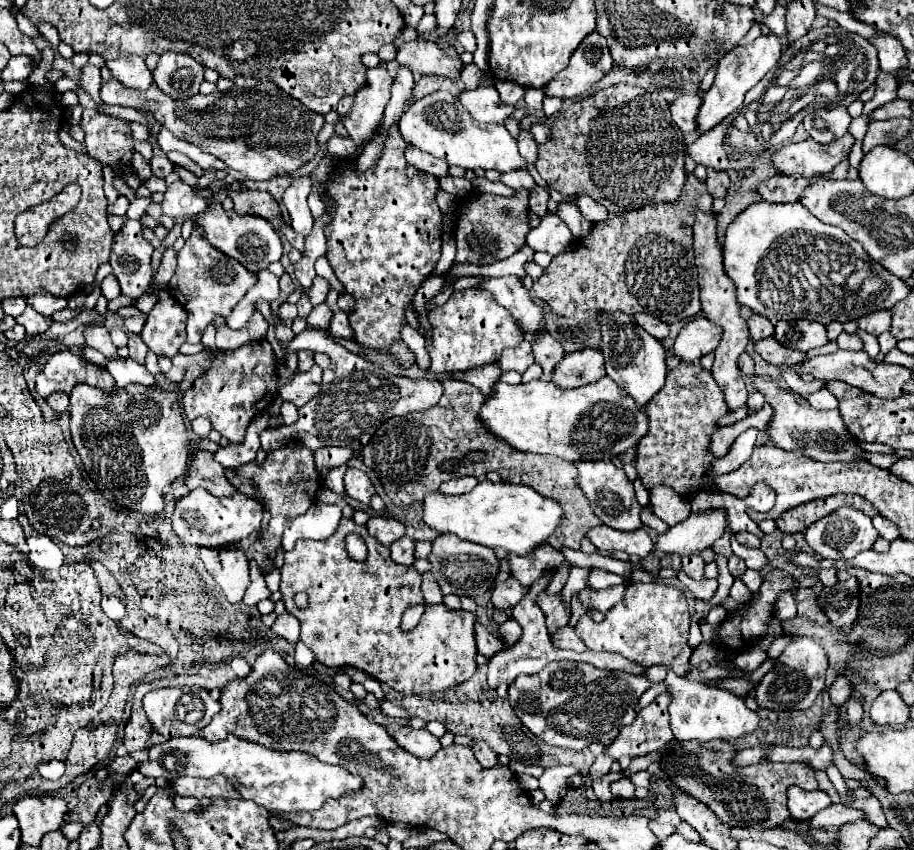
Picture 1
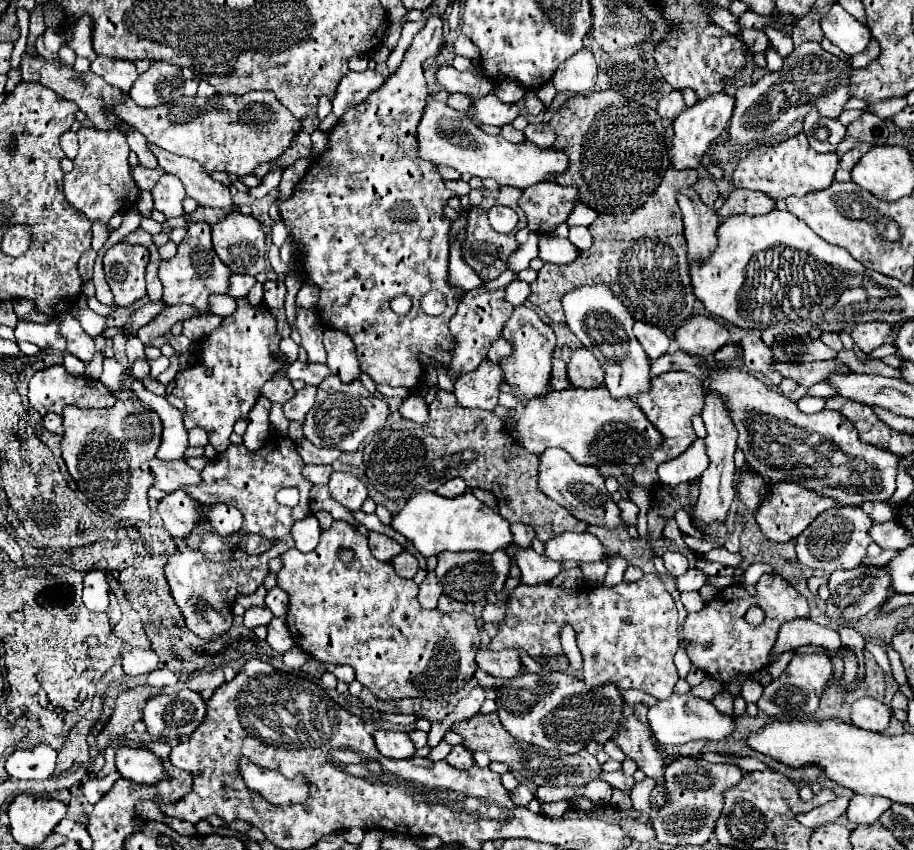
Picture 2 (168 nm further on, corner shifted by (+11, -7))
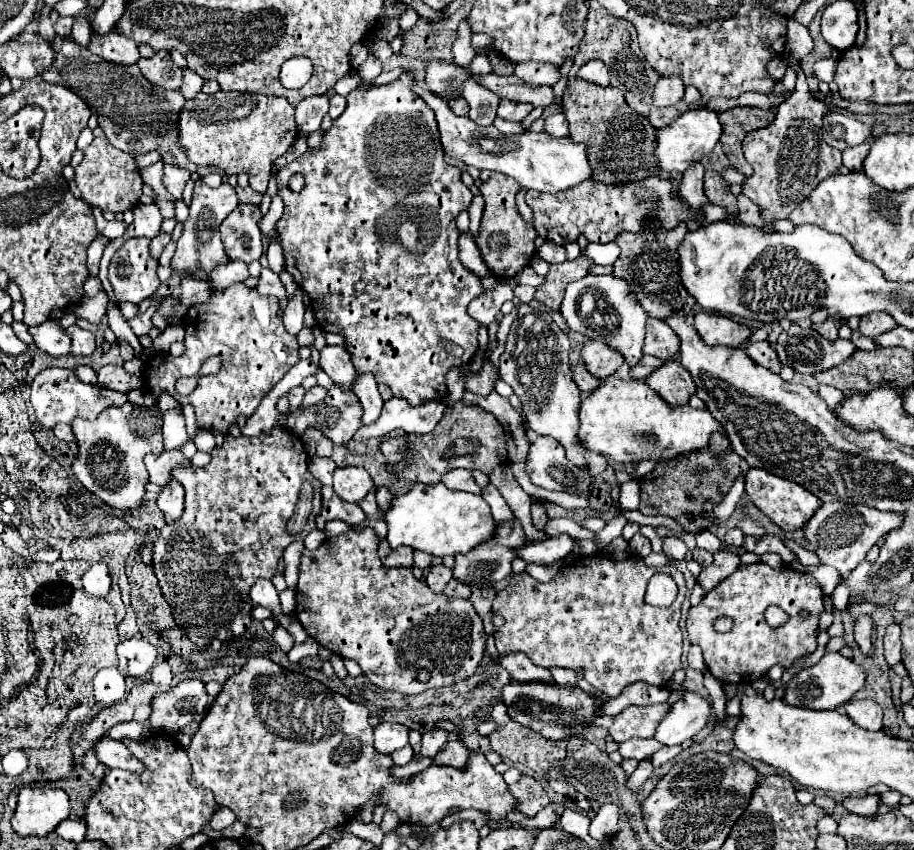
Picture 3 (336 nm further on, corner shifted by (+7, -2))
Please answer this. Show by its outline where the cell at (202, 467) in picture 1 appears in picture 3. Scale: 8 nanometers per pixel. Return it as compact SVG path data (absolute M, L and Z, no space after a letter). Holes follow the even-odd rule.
M170 450L170 452L162 452L158 456L154 454L146 454L144 458L148 474L150 474L150 482L156 486L166 486L170 482L170 472L176 466L190 466L190 460L180 452L180 450Z

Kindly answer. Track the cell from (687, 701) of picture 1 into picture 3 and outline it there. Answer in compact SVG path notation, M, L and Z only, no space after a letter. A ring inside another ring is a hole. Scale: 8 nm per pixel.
M686 692L674 706L672 712L660 722L654 738L664 746L682 744L694 738L708 720L710 704L696 692Z

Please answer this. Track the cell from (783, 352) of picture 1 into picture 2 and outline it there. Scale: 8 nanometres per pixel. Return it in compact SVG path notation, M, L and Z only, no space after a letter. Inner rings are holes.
M774 361L774 369L788 379L794 379L796 383L810 387L814 383L824 381L830 373L840 371L840 373L848 373L848 367L836 363L836 361L822 361L822 363L782 363L782 361Z

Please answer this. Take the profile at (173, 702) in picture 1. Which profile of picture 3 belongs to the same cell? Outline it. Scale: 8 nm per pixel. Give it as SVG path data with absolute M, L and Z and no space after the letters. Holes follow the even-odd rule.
M184 680L170 692L154 696L150 724L154 730L176 734L186 724L190 724L198 714L202 714L206 704L208 694L204 690L204 682Z

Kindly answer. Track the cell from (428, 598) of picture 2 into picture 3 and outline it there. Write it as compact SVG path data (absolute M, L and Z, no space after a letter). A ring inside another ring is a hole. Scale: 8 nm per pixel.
M432 566L428 576L426 576L426 582L428 582L432 592L440 594L450 578L452 578L452 570L450 568L446 568L446 566Z

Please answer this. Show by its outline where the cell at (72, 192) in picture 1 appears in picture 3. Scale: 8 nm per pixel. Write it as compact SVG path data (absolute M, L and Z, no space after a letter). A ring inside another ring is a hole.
M104 136L94 138L94 142L84 150L84 160L80 166L76 166L74 182L82 192L82 200L110 212L124 212L134 208L142 196L142 184L144 184L134 158L110 146L110 142L106 142Z

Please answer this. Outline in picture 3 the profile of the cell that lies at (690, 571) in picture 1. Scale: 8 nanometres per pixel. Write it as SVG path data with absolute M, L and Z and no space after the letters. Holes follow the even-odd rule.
M664 536L664 538L662 538L662 552L668 554L670 558L674 558L674 560L684 560L688 548L686 548L686 544L684 544L680 538Z

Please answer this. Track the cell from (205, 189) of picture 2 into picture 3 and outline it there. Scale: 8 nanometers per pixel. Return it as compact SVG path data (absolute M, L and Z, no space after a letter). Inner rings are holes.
M56 34L52 48L55 52L54 64L48 72L42 74L42 78L60 86L68 84L66 88L86 100L92 114L98 116L100 128L112 146L128 152L134 158L156 150L164 162L196 172L196 164L192 164L186 150L178 146L178 110L182 110L186 104L178 90L162 90L160 86L150 86L150 82L142 78L142 72L136 64L110 64L104 58L90 54L88 48L80 48L72 38L62 38Z

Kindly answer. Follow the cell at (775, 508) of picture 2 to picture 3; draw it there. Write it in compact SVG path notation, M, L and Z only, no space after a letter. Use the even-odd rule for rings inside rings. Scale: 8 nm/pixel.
M750 468L744 476L746 480L746 494L748 498L766 514L772 518L774 524L778 524L782 530L786 532L792 532L796 528L802 528L810 518L812 514L820 508L820 500L810 494L806 488L786 480L786 478L778 478L774 474L770 474L768 470L762 470L762 468Z

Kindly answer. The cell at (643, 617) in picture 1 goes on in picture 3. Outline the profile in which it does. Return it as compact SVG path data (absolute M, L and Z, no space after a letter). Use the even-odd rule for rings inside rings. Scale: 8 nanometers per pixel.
M604 554L580 556L572 564L566 564L550 582L542 584L534 580L530 574L512 574L506 588L502 588L496 598L492 612L504 618L504 626L494 632L496 648L500 656L510 652L524 652L536 666L542 668L570 668L582 670L586 682L594 688L606 692L608 696L620 696L620 692L638 680L648 682L652 686L666 686L676 670L682 668L682 632L680 632L680 606L686 596L684 576L674 566L652 568L646 566L642 556L630 556L626 560L612 560ZM664 572L672 576L680 588L678 598L668 608L648 606L644 602L644 592L648 580Z

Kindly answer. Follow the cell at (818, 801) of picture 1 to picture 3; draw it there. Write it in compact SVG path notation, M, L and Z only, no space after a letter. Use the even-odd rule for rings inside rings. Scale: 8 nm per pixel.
M862 796L862 798L846 798L844 802L844 808L848 812L854 812L858 816L866 816L866 818L872 818L878 814L878 808L880 808L880 798L878 796Z

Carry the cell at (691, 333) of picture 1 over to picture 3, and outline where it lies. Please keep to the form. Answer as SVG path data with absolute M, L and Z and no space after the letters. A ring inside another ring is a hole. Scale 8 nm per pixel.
M698 312L694 316L694 326L708 346L722 344L730 348L740 348L752 336L750 326L744 326L744 324L734 322L732 318L716 316L708 312Z

